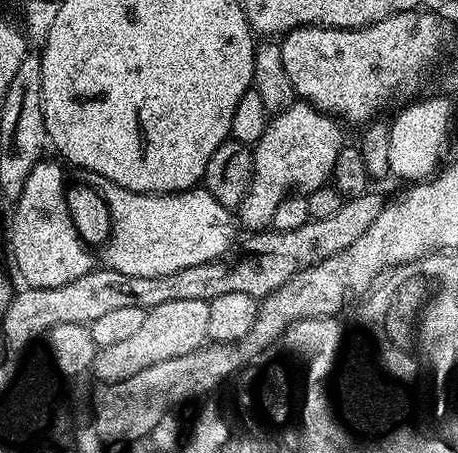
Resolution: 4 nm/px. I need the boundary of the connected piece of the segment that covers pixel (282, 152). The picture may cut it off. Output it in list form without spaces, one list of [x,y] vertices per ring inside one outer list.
[[[295,101],[288,110],[275,114],[267,122],[264,137],[260,137],[260,141],[253,144],[250,183],[242,203],[236,208],[237,218],[243,228],[251,227],[249,230],[254,233],[269,228],[273,214],[286,198],[295,193],[315,191],[331,182],[334,166],[344,146],[341,126],[343,127],[343,124],[335,116],[318,111],[311,103],[305,101]]]

